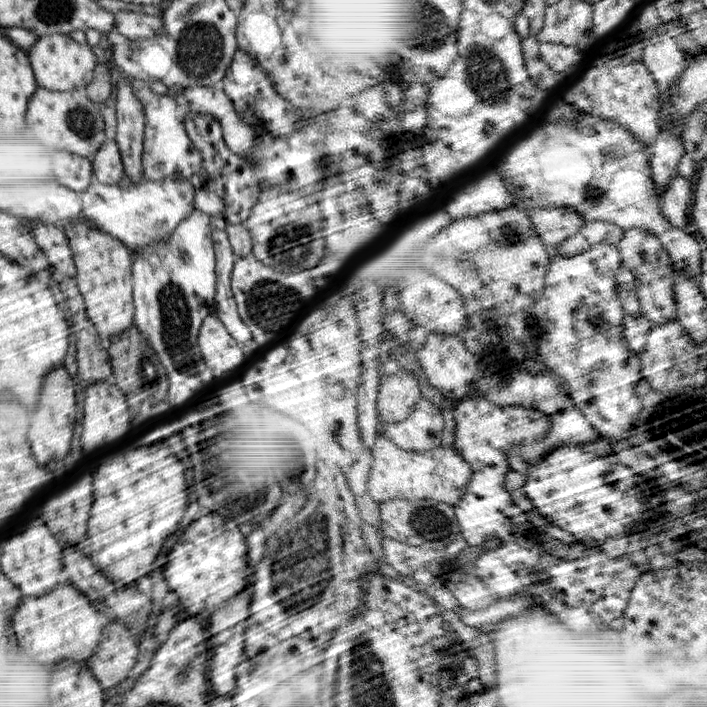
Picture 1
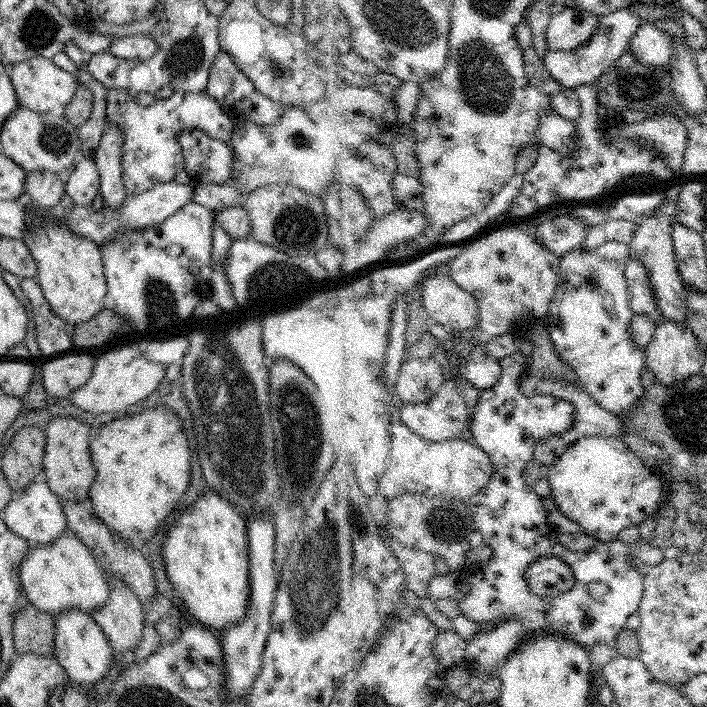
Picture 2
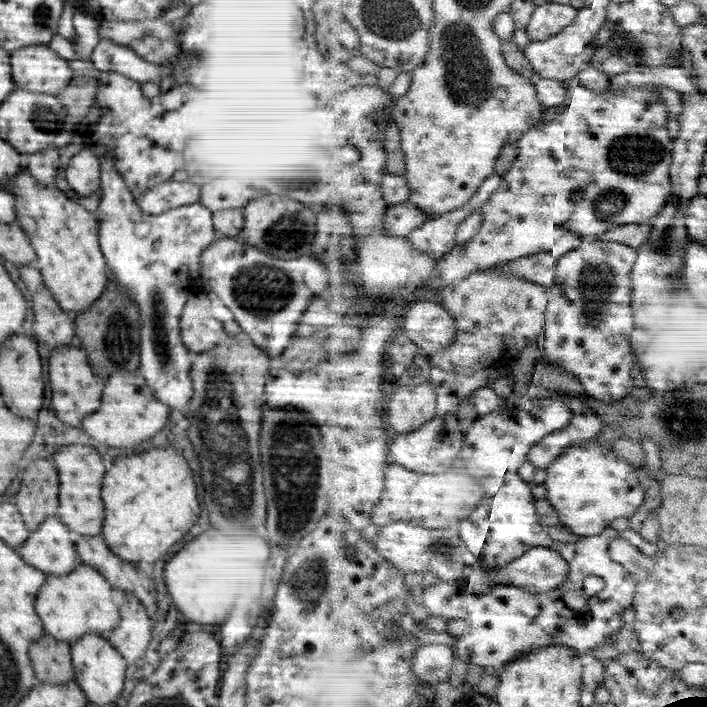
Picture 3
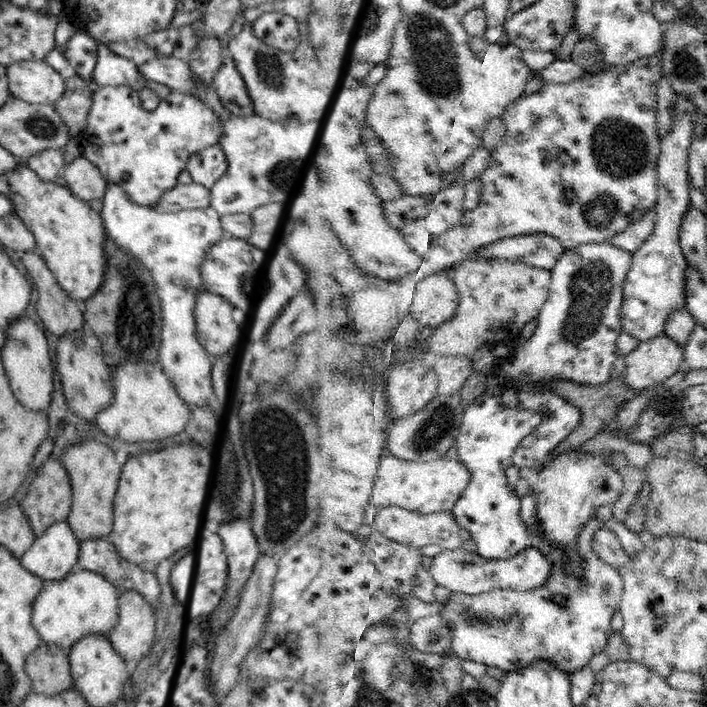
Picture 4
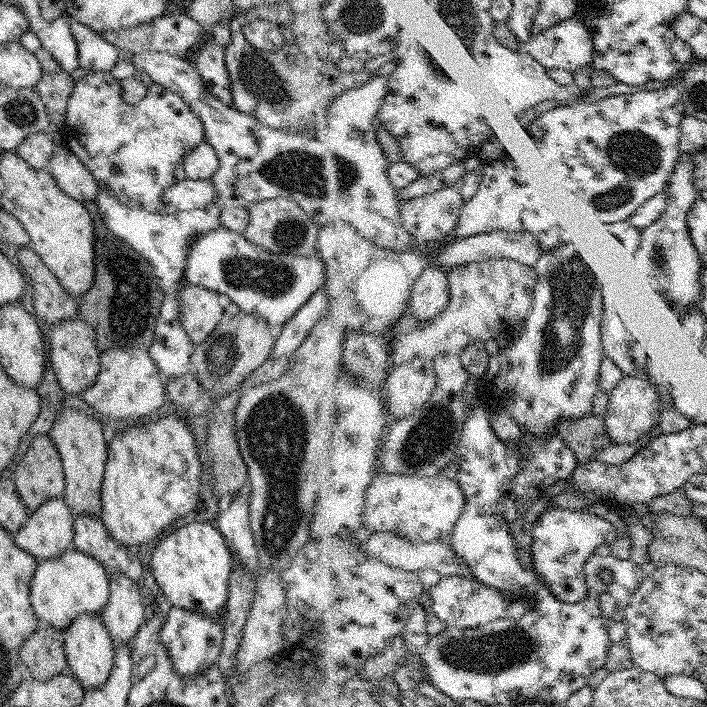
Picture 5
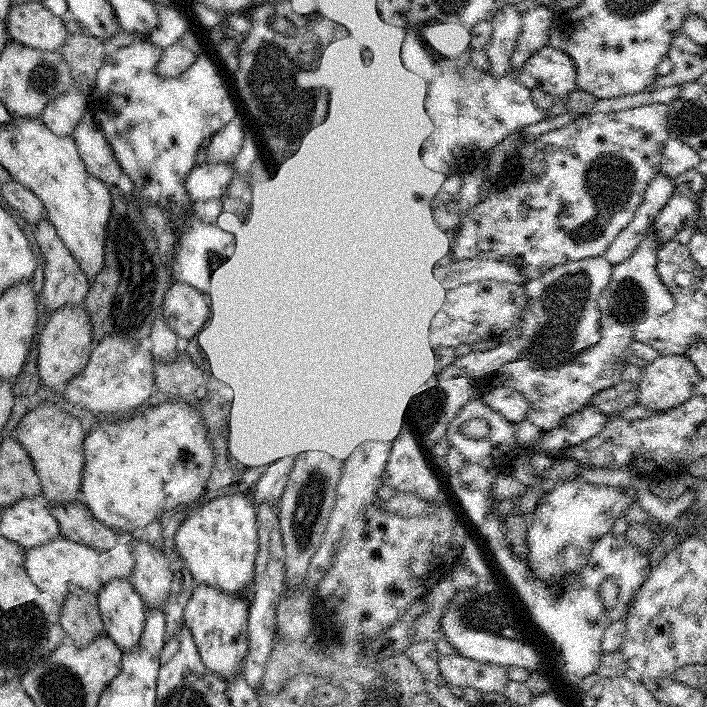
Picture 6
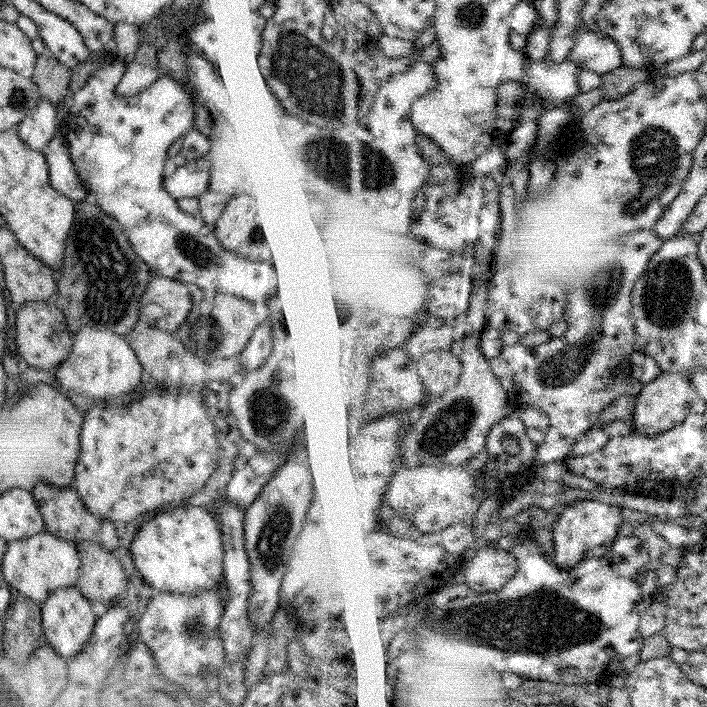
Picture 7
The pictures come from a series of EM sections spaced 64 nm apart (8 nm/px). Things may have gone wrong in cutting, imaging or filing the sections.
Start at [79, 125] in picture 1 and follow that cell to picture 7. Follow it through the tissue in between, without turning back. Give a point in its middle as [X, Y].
[0, 98]

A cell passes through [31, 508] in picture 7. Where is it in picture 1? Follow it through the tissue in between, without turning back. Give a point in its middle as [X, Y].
[35, 561]

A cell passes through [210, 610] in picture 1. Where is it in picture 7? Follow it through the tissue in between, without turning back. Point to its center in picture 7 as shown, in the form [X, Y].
[180, 551]

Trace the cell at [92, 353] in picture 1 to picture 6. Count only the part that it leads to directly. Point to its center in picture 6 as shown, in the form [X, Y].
[64, 283]

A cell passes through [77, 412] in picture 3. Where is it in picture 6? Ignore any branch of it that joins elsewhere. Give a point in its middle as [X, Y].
[66, 342]

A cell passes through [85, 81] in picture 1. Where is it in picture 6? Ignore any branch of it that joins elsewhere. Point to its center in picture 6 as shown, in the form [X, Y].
[34, 25]

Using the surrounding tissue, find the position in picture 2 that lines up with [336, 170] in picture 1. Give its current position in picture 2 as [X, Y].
[330, 157]

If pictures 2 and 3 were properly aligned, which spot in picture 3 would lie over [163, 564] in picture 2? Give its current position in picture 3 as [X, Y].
[168, 589]

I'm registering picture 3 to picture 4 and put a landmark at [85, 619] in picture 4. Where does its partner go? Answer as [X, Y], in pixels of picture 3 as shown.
[84, 605]

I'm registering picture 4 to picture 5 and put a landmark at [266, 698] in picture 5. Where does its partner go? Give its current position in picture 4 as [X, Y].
[260, 690]

